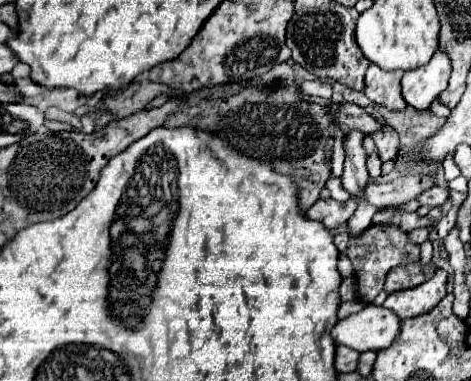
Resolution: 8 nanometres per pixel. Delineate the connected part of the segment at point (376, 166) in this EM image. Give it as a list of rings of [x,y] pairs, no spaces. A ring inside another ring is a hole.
[[[368,142],[366,148],[368,148],[368,154],[370,154],[368,156],[368,172],[370,172],[370,178],[376,180],[382,174],[382,160],[378,158],[378,148],[376,148],[374,142]]]

